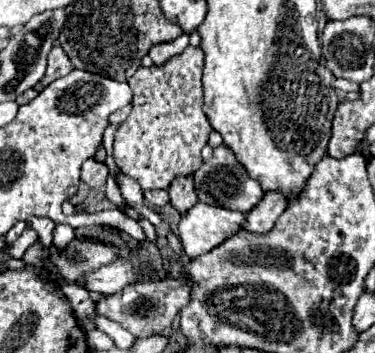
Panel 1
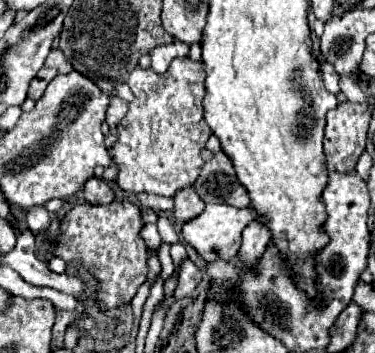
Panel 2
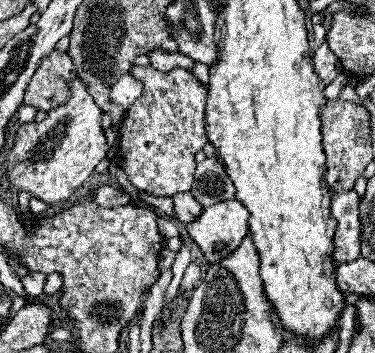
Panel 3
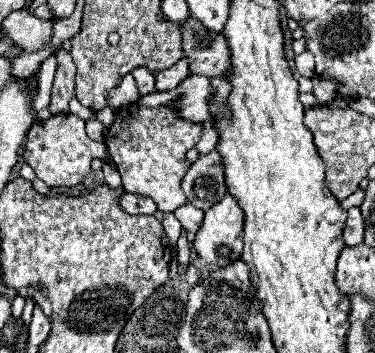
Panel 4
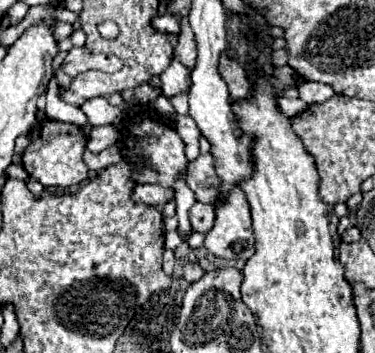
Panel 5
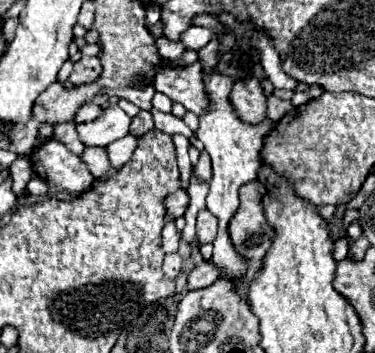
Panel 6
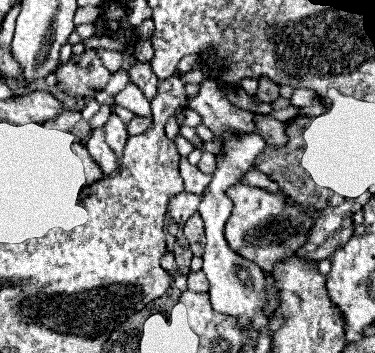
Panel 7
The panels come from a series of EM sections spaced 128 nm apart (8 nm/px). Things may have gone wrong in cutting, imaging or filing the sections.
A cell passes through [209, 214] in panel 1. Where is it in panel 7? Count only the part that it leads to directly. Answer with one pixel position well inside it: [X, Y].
[264, 228]

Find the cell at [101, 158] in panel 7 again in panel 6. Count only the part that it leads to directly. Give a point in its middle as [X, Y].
[121, 151]

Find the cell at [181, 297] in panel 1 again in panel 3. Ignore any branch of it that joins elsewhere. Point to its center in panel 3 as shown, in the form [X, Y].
[192, 275]

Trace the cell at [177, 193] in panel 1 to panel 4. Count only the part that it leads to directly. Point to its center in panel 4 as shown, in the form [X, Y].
[191, 219]

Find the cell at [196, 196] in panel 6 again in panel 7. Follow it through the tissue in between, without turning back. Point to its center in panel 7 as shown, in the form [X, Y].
[195, 182]

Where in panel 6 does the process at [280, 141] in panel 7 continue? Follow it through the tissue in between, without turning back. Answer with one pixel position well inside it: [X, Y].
[249, 102]

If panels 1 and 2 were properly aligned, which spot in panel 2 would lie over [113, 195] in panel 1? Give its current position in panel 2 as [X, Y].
[115, 197]

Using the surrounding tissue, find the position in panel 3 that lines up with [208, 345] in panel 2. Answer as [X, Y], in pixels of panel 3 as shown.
[205, 347]

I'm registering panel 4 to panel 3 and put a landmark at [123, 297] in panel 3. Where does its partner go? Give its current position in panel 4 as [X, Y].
[121, 293]

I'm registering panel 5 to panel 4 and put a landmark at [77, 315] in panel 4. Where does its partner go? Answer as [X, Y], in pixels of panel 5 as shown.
[77, 310]

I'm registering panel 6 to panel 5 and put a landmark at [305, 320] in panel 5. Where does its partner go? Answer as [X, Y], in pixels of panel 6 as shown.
[308, 319]

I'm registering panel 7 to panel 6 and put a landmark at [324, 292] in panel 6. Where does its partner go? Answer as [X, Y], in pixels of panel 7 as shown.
[323, 294]

